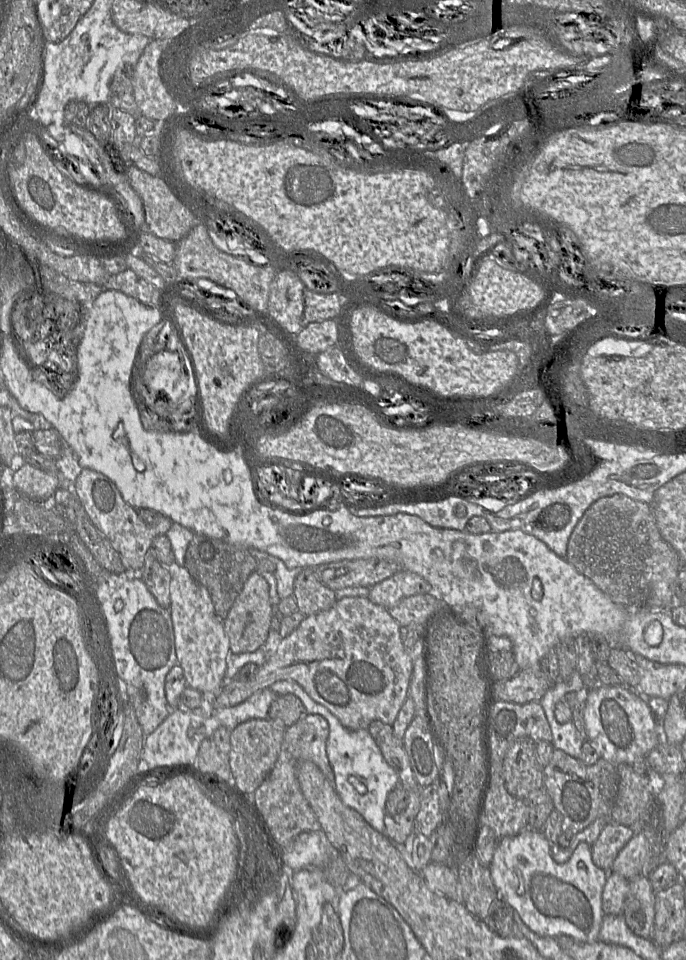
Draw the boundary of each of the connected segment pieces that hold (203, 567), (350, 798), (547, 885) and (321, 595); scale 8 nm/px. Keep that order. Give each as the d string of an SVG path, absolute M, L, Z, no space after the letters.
M194 534L185 553L184 567L190 576L209 592L216 614L223 621L252 573L258 560L252 555L254 547L234 545L205 534Z
M293 680L275 682L270 690L277 696L293 694L298 697L307 714L322 716L329 725L326 753L334 772L334 788L340 799L349 808L357 811L378 832L387 835L384 813L387 796L400 783L397 772L387 763L376 741L368 729L350 730L344 727L327 708L315 702L306 691Z
M528 828L515 836L500 839L488 868L500 898L513 908L534 933L553 938L566 935L577 943L598 941L602 920L605 916L602 910L602 892L609 872L600 869L593 863L590 844L581 842L569 861L559 864L551 855L550 846L543 831Z
M304 568L296 577L293 596L305 616L328 610L336 602L335 591L317 579L314 568Z

